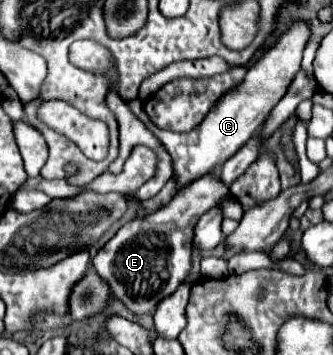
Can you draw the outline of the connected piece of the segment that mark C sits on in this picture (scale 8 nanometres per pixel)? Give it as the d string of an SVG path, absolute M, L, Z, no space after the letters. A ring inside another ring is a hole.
M295 24L283 38L279 38L279 42L273 48L269 48L263 54L263 58L259 58L247 70L245 80L237 88L233 88L233 92L227 92L225 96L221 96L221 100L217 100L213 112L209 112L209 116L205 116L205 120L191 132L157 132L157 128L149 124L149 118L145 118L141 100L129 102L131 110L155 132L155 136L163 142L165 150L169 152L173 162L173 176L177 180L177 190L185 188L187 184L195 182L197 178L209 172L219 170L219 166L225 160L229 160L233 152L237 152L243 144L247 144L247 140L251 140L251 136L267 120L271 108L285 96L295 74L301 70L301 56L307 40L309 28L305 24Z

